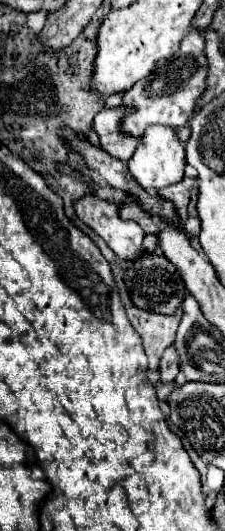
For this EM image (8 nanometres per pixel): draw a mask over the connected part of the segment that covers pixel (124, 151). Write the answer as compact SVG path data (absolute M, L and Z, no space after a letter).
M128 106L104 108L94 118L94 130L100 136L102 150L106 150L110 156L114 156L118 160L130 160L140 142L140 138L126 136L120 132L120 124L130 112L132 110Z

